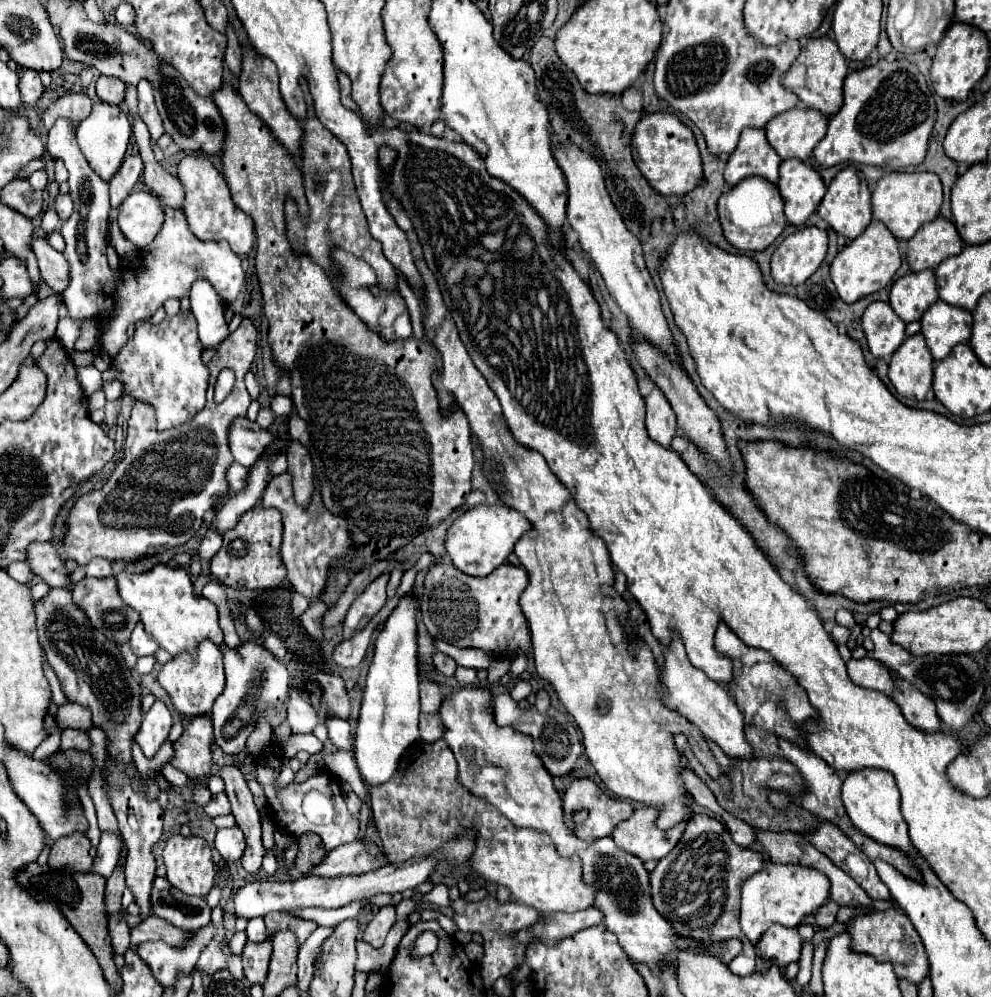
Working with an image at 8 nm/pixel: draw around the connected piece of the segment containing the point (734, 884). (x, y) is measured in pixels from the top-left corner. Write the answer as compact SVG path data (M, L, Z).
M695 814L677 846L659 860L657 868L649 874L653 906L667 922L671 922L679 936L705 942L739 938L743 950L733 958L729 970L739 976L749 976L755 972L755 948L739 926L739 892L743 882L759 872L761 866L761 854L737 846L721 822L707 814Z

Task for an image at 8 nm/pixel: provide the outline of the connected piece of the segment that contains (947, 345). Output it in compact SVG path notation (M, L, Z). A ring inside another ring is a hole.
M943 300L931 304L921 318L921 334L925 336L933 360L947 358L951 348L969 340L969 332L971 314L961 308L951 308L949 304L943 304Z

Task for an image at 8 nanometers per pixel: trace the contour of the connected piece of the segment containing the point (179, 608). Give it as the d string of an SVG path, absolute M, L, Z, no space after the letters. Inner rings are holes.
M157 564L153 570L143 574L121 572L117 574L117 584L121 598L127 606L141 614L141 622L145 624L147 632L151 632L153 640L159 640L161 648L173 656L181 652L195 654L199 642L203 640L211 640L217 646L223 642L223 630L217 622L215 604L203 598L203 594L195 594L191 576L185 568L167 568Z

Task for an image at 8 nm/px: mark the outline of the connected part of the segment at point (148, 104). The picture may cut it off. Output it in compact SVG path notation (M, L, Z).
M149 82L137 84L137 112L139 118L147 124L151 132L151 140L157 140L163 134L163 122L159 120L159 112L153 100L153 88Z

